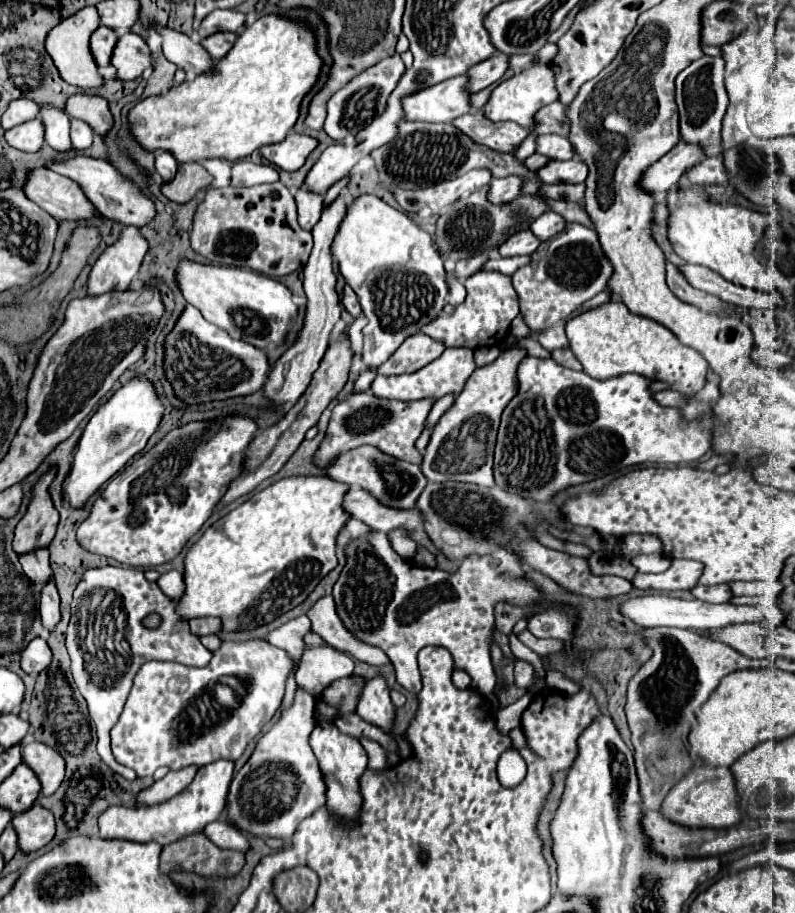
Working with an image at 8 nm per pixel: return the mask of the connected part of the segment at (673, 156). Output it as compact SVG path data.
M679 141L675 149L665 153L651 169L643 175L643 187L649 189L653 195L665 195L673 185L679 183L679 179L697 165L703 157L703 149L699 145L687 145L685 141Z

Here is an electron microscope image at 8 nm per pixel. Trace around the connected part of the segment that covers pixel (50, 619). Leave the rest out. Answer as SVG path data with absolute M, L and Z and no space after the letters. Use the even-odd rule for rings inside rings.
M49 581L49 585L43 587L41 603L39 603L39 615L41 615L41 623L43 623L45 631L49 631L49 633L51 633L51 629L55 629L55 625L61 619L61 615L59 615L59 593L57 593L53 581Z

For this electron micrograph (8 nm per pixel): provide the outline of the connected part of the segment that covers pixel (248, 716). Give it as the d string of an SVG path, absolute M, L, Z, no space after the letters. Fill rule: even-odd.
M267 641L223 643L213 653L209 665L201 669L169 661L149 661L137 671L125 709L111 729L113 755L121 765L131 767L137 777L151 777L157 767L177 771L189 765L203 767L219 759L237 761L249 741L261 733L263 725L281 707L285 679L291 669L293 661L289 655ZM205 689L211 689L215 719L209 727L203 727L201 735L183 737L177 731L181 713Z

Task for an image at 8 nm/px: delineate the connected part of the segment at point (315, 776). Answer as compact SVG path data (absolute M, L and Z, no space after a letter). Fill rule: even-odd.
M297 687L295 701L281 713L277 723L261 737L249 761L231 781L229 789L229 817L239 831L259 837L291 839L297 825L313 811L325 805L325 783L317 759L309 747L309 735L317 721L331 721L337 709L317 697L313 713L313 695Z

